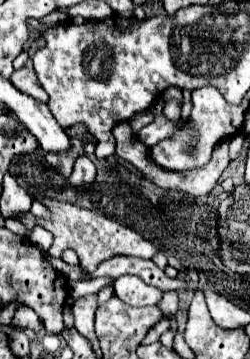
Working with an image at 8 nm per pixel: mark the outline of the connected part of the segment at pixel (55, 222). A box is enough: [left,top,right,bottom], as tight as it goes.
[33,195,157,273]

